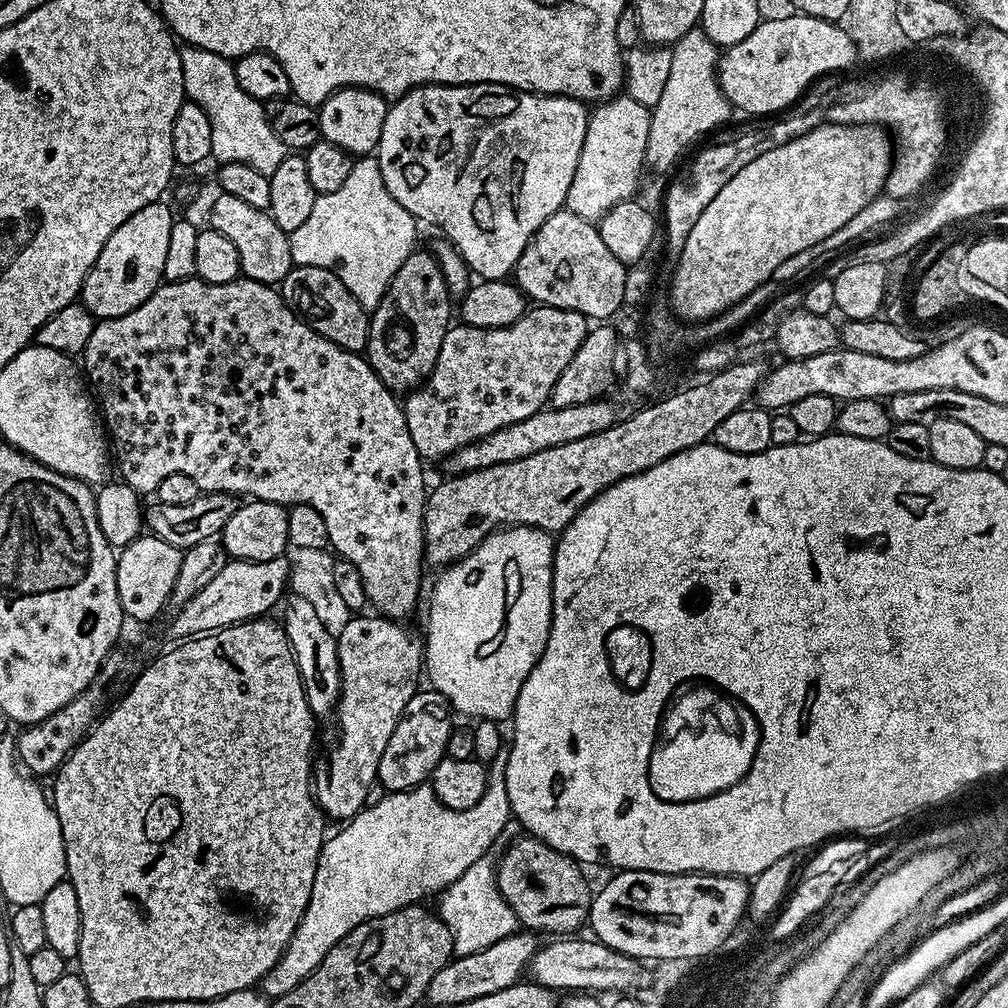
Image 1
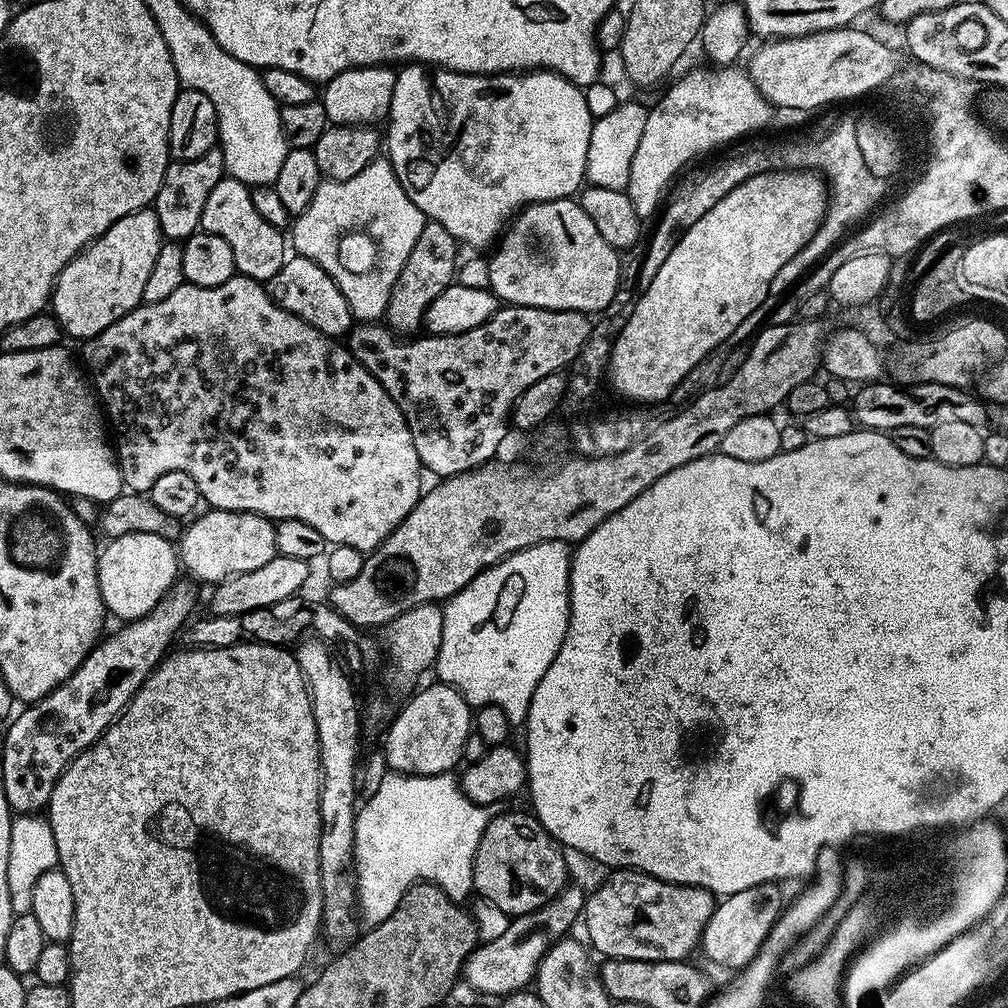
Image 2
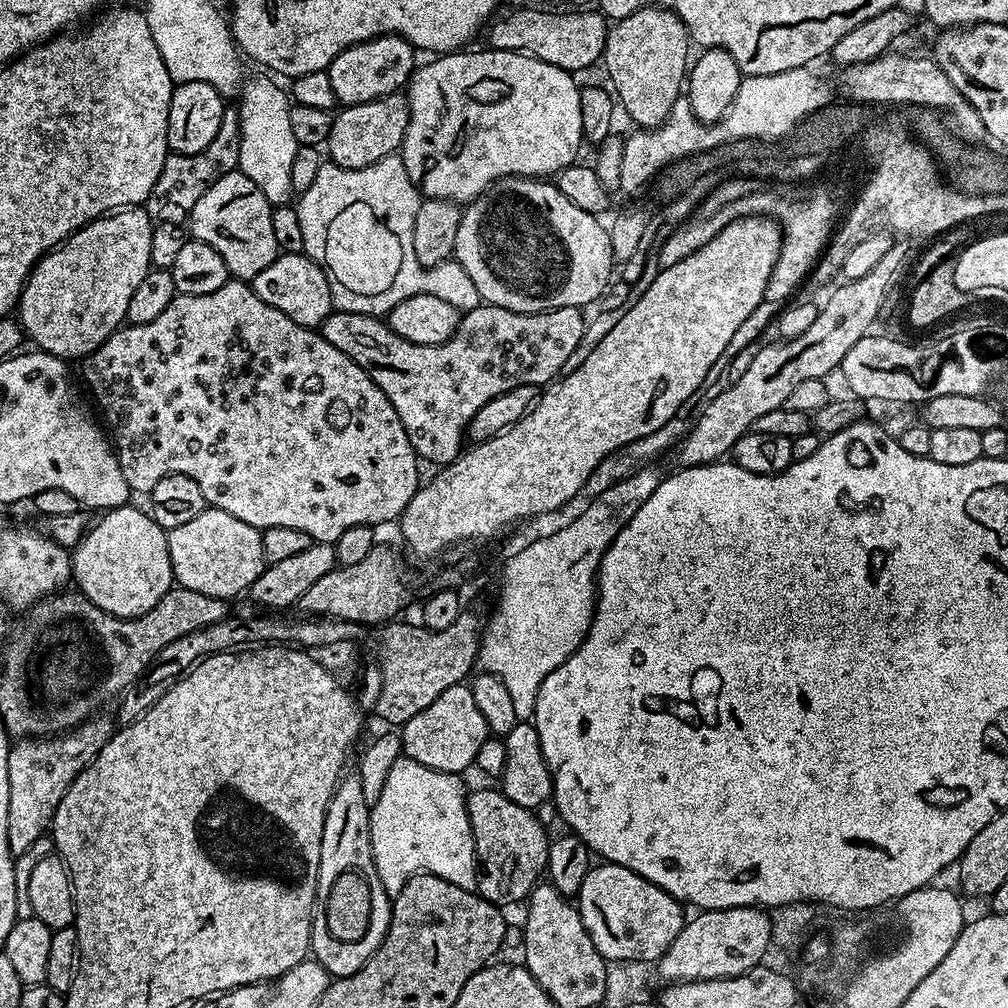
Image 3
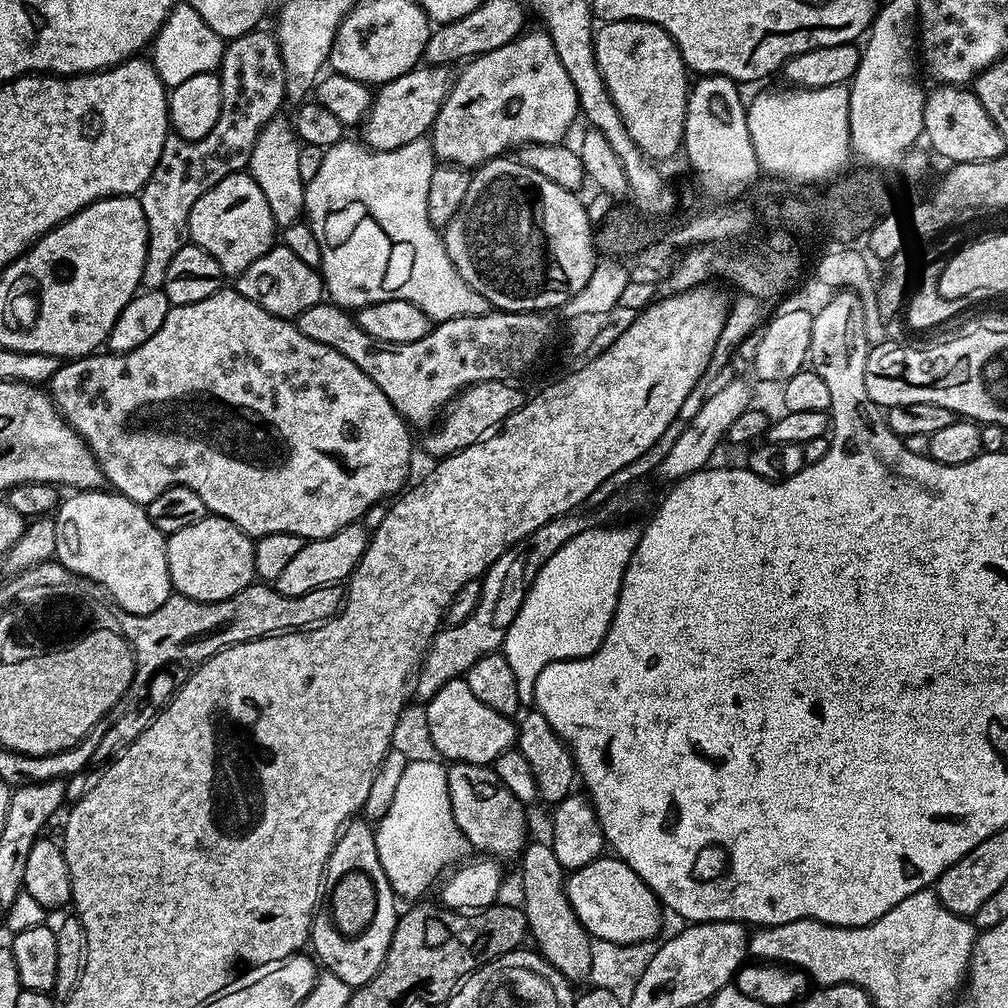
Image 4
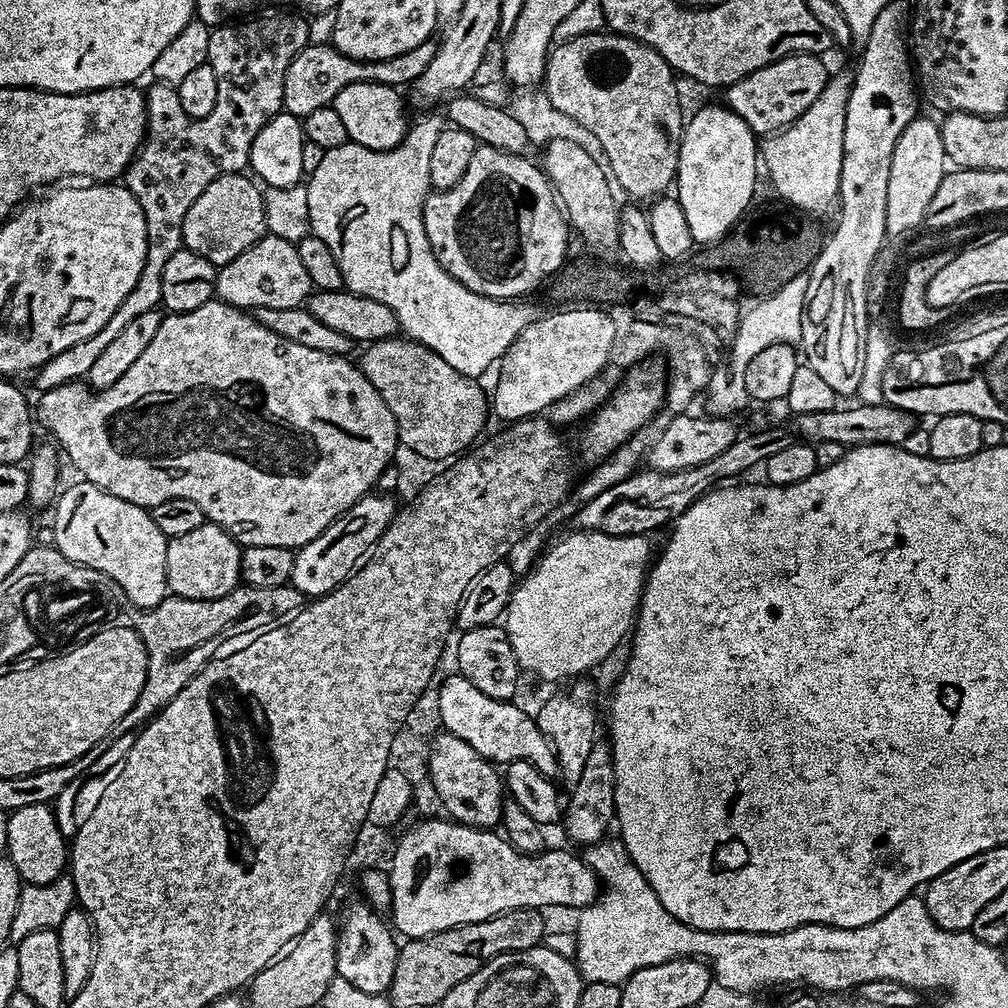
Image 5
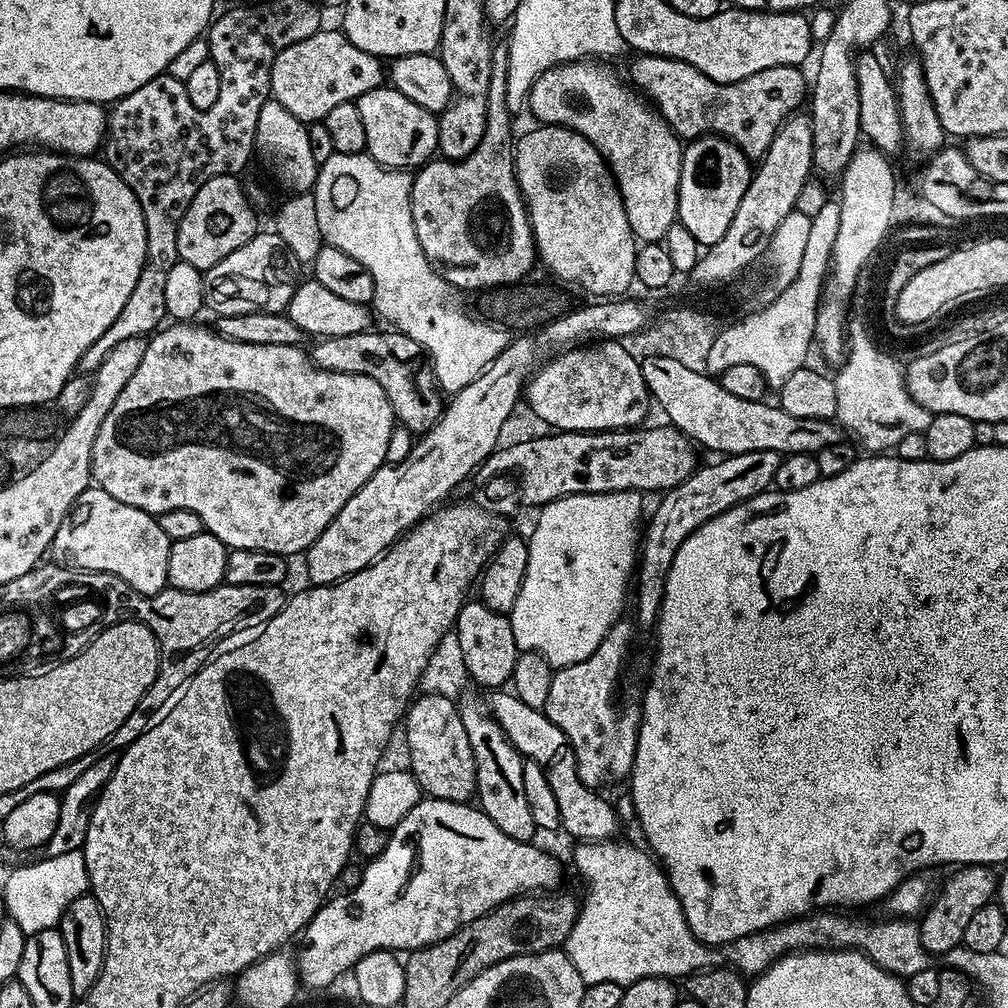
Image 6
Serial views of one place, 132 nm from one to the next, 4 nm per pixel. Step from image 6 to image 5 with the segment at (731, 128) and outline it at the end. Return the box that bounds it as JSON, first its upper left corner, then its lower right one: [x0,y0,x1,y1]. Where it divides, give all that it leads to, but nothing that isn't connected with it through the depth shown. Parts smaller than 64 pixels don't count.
[727,52,830,134]

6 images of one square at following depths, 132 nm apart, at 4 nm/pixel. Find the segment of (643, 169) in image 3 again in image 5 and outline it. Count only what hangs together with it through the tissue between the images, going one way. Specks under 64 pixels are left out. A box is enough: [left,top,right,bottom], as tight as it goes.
[762,71,853,214]

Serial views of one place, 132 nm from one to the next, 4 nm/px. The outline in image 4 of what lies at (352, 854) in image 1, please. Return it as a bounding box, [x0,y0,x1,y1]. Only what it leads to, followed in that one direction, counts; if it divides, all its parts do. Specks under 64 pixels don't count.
[374,759,470,902]

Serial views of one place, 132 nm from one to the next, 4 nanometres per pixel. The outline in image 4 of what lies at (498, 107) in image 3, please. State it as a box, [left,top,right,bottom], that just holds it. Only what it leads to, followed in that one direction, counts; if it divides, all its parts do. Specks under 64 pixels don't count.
[430,31,578,170]

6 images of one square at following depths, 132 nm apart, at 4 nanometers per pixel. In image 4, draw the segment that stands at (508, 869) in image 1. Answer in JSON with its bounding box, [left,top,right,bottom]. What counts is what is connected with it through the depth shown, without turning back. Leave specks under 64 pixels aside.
[447,762,529,862]

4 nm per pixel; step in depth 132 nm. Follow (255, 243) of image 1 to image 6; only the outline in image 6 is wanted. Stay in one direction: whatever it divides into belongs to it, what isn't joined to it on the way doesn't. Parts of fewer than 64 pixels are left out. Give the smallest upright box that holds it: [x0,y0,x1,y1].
[178,176,258,270]

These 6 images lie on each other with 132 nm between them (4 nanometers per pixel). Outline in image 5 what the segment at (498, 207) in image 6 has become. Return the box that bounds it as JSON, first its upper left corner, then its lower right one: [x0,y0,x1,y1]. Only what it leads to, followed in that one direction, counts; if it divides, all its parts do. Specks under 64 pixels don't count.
[424,151,570,301]

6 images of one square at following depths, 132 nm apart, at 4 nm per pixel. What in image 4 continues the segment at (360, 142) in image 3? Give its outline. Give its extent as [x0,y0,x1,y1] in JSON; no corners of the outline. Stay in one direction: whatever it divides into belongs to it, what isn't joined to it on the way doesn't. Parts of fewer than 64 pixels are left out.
[359,66,453,152]

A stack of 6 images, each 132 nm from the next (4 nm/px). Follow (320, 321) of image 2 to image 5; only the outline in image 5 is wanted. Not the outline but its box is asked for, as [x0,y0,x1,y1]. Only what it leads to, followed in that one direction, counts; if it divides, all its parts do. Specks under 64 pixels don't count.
[216,234,314,308]

